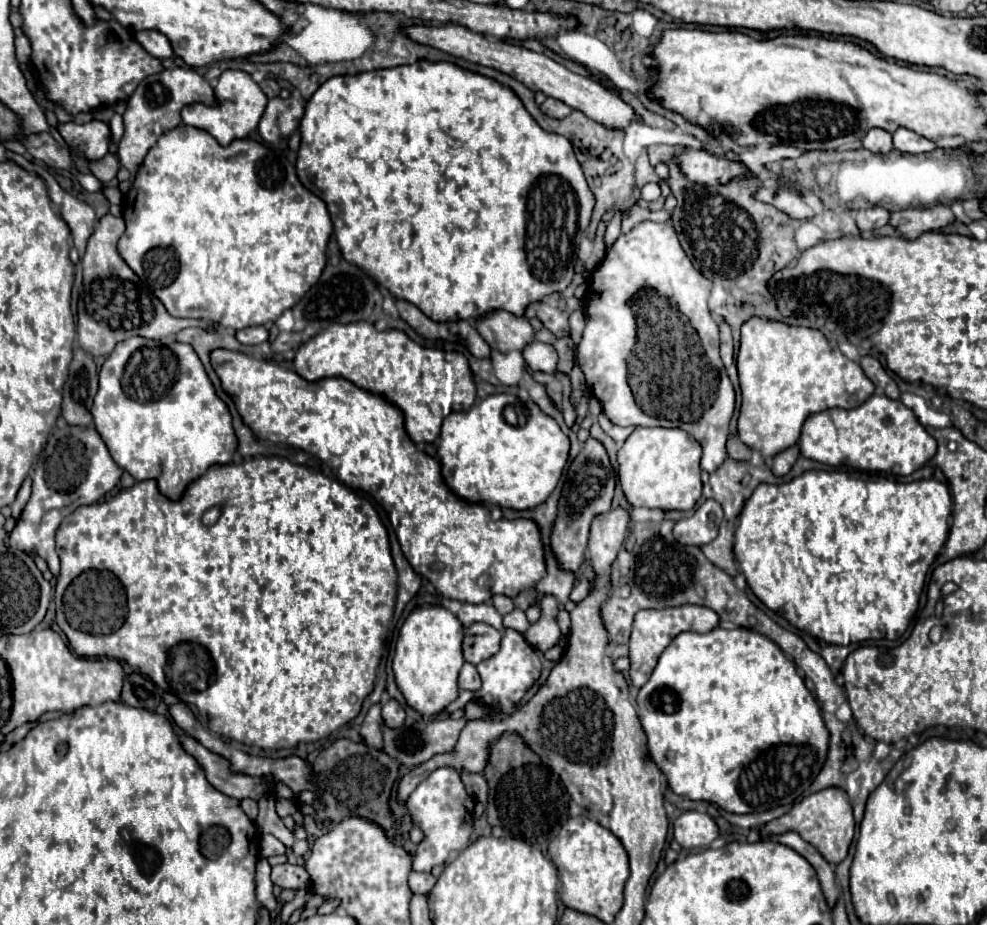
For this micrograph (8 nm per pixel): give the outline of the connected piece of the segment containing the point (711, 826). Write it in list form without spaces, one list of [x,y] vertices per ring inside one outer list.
[[[685,811],[677,821],[675,827],[675,841],[683,849],[695,849],[695,847],[707,847],[717,837],[717,823],[707,815],[699,811]]]

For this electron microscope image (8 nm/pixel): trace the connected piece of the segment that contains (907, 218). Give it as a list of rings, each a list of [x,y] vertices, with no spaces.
[[[933,205],[933,207],[921,207],[921,209],[903,209],[891,213],[891,225],[905,237],[915,239],[925,231],[941,229],[955,221],[953,211],[947,205]]]

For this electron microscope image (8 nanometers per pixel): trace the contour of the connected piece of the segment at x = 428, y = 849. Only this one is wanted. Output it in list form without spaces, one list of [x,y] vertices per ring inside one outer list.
[[[447,767],[435,769],[409,795],[407,809],[413,821],[425,831],[425,841],[417,845],[417,853],[413,857],[415,871],[431,871],[435,865],[443,865],[451,851],[461,851],[465,843],[469,845],[475,803],[471,801],[471,797],[467,797],[461,777],[455,769],[447,769]]]

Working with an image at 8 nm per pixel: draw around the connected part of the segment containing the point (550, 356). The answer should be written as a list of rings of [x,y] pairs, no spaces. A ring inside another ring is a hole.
[[[533,341],[523,351],[523,357],[525,357],[525,361],[527,361],[531,371],[543,371],[543,373],[553,373],[553,375],[557,373],[559,355],[557,355],[553,345],[547,345],[547,343],[541,343],[541,341]]]

